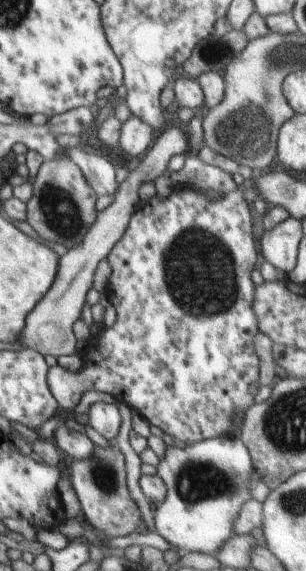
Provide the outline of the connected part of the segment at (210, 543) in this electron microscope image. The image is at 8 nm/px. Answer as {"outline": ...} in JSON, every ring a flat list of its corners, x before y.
{"outline":[[236,433,195,443,168,445,164,456,159,458,157,470,157,474,165,481,167,493,155,511,155,532,183,554,203,552,217,555,226,541,234,536,234,525,243,504,253,499,250,495,250,482,255,474,255,466,247,445]]}

